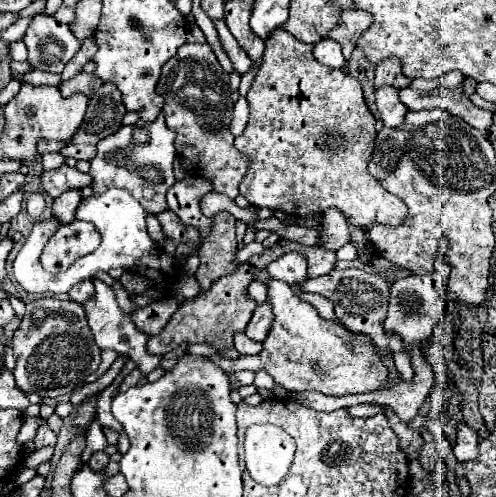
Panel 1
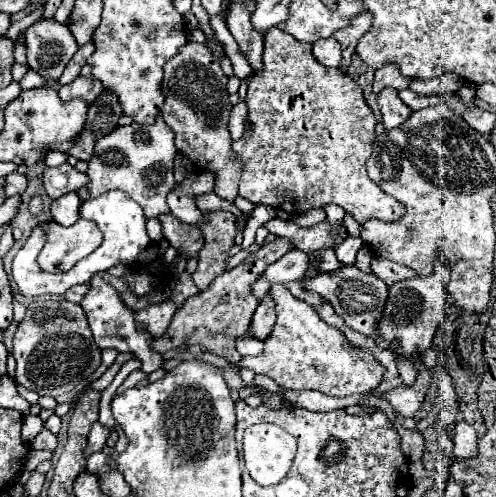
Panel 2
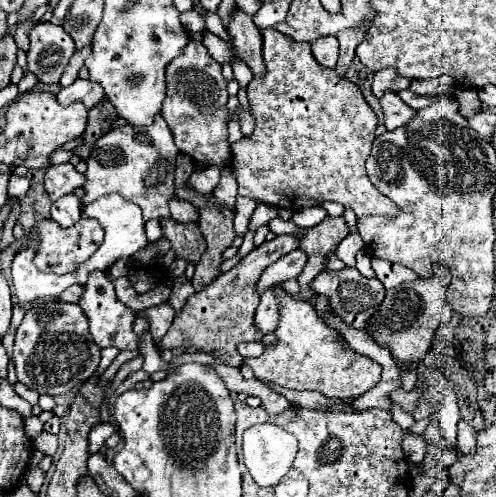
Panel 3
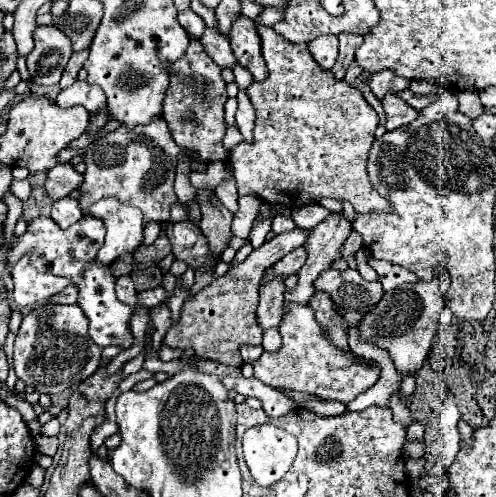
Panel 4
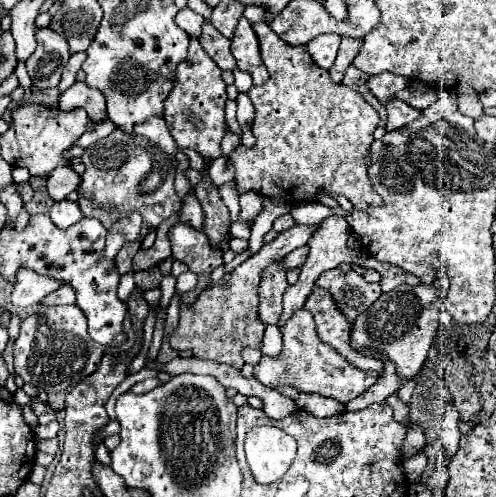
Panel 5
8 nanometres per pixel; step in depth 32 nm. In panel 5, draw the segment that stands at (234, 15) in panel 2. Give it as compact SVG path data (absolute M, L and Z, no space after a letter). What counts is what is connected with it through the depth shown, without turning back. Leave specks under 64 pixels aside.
M240 18L238 26L236 26L236 34L232 38L232 56L238 62L238 68L248 72L254 80L254 84L266 84L268 80L268 70L264 68L264 62L260 60L260 52L258 52L258 44L256 44L256 34L250 28L250 22L246 18Z

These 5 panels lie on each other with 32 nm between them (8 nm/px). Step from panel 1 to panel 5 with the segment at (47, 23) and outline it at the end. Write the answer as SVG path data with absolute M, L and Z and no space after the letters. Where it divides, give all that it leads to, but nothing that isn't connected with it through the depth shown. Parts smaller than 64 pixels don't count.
M50 28L38 30L36 42L38 42L38 48L34 56L26 60L26 70L32 78L34 88L38 90L54 88L58 86L62 68L70 58L68 44L64 44L64 36L52 32Z

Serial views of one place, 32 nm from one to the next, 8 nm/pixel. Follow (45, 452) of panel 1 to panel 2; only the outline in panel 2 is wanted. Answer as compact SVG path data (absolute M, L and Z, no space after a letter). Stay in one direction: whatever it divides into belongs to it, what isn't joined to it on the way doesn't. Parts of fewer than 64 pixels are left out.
M31 450L26 460L25 468L34 471L46 459L51 459L53 453L48 450Z

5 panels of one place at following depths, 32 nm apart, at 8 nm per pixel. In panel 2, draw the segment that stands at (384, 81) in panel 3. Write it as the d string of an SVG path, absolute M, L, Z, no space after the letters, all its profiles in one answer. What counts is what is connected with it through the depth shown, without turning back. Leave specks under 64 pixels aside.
M386 64L384 68L376 70L372 88L374 88L374 94L378 94L378 92L384 90L384 88L404 90L404 88L408 88L408 84L410 84L410 78L400 76L400 72L396 72L396 64Z

